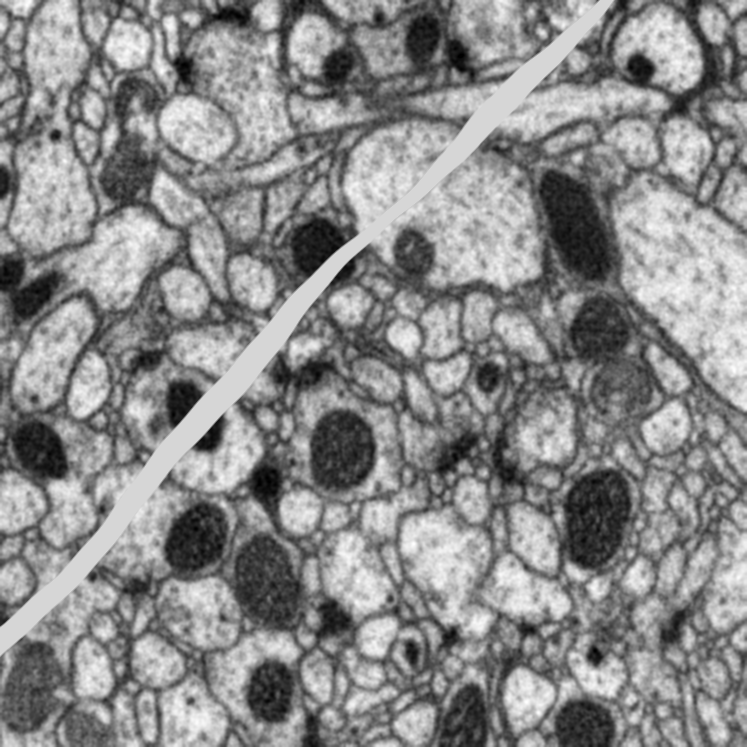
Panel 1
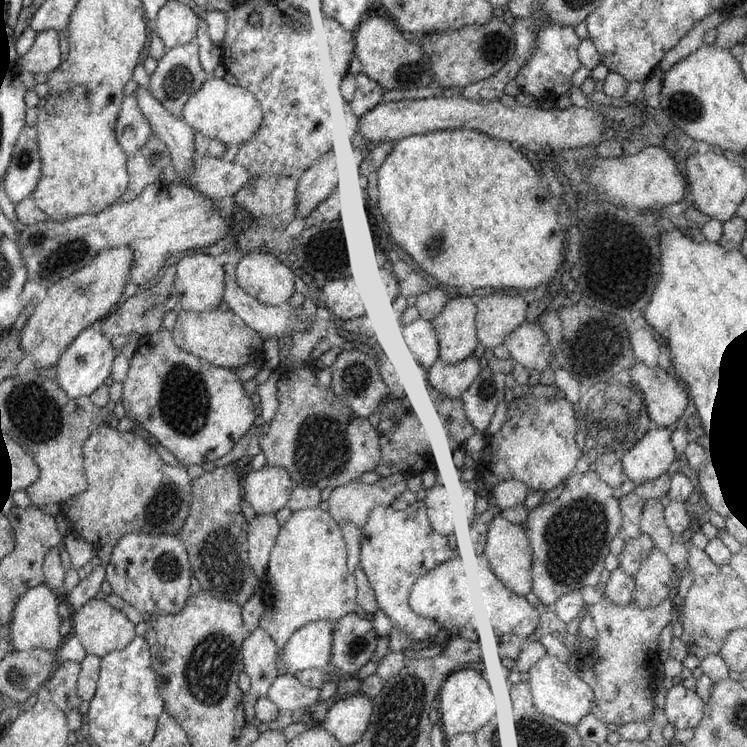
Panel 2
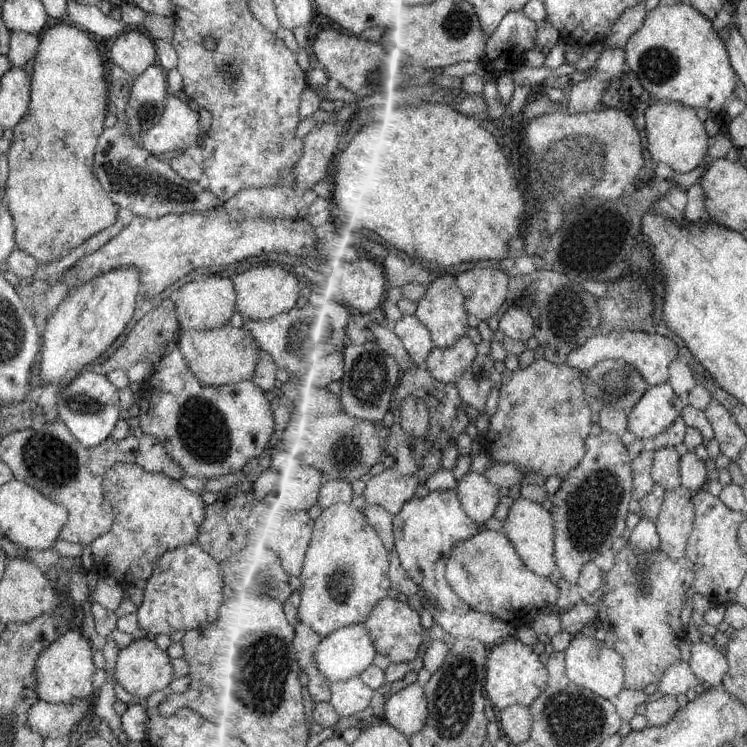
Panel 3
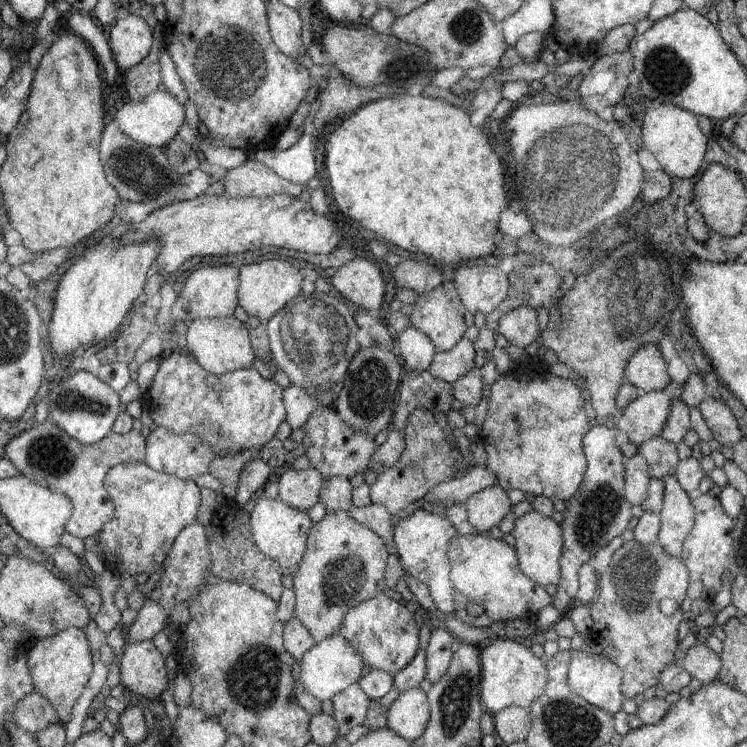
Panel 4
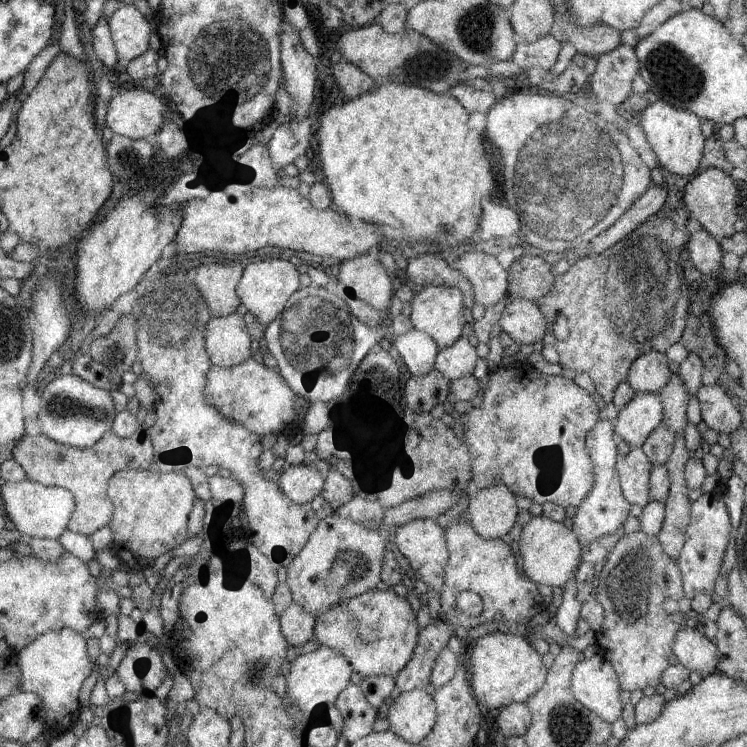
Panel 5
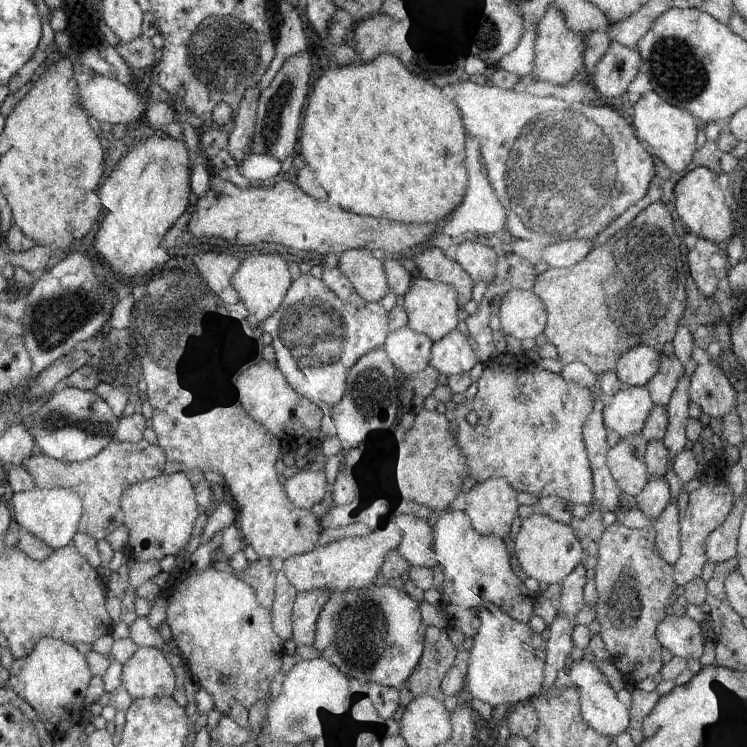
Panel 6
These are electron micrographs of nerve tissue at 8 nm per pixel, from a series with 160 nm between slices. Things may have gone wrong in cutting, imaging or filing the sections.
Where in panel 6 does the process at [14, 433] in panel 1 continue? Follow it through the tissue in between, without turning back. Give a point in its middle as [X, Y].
[100, 483]

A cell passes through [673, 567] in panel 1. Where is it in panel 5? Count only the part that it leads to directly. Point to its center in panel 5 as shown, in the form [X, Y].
[673, 538]

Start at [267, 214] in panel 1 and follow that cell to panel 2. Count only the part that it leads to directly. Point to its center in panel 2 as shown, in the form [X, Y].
[315, 185]

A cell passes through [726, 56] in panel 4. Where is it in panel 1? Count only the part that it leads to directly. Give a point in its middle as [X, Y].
[658, 46]

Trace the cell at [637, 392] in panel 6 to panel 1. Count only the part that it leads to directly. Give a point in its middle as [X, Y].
[666, 431]

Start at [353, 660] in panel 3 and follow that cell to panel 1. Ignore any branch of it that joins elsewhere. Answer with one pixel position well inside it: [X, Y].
[374, 637]

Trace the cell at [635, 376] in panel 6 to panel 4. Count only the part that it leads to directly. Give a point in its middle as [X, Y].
[647, 370]

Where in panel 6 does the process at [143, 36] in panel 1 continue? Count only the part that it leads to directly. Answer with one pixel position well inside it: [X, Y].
[120, 12]

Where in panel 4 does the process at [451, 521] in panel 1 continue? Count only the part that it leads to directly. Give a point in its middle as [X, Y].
[421, 540]

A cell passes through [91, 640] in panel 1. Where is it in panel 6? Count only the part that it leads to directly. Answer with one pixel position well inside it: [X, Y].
[54, 679]

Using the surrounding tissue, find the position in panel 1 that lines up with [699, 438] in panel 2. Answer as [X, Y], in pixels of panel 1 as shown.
[712, 402]

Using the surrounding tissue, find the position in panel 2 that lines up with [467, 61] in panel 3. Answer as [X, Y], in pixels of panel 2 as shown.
[510, 81]

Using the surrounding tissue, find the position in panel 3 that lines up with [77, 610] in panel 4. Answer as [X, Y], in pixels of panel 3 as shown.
[76, 615]

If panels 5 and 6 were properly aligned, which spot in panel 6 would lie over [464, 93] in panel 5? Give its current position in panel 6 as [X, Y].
[458, 87]

